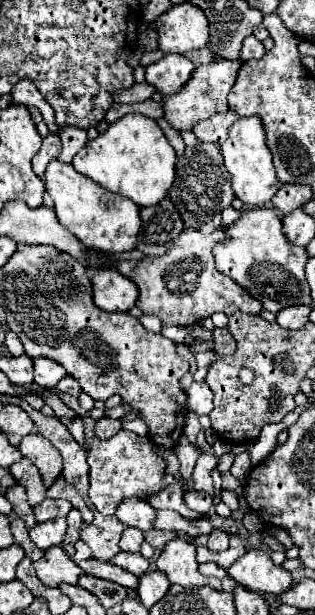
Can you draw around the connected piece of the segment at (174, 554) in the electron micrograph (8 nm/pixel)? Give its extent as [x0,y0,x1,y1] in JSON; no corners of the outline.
[156,540,220,590]

